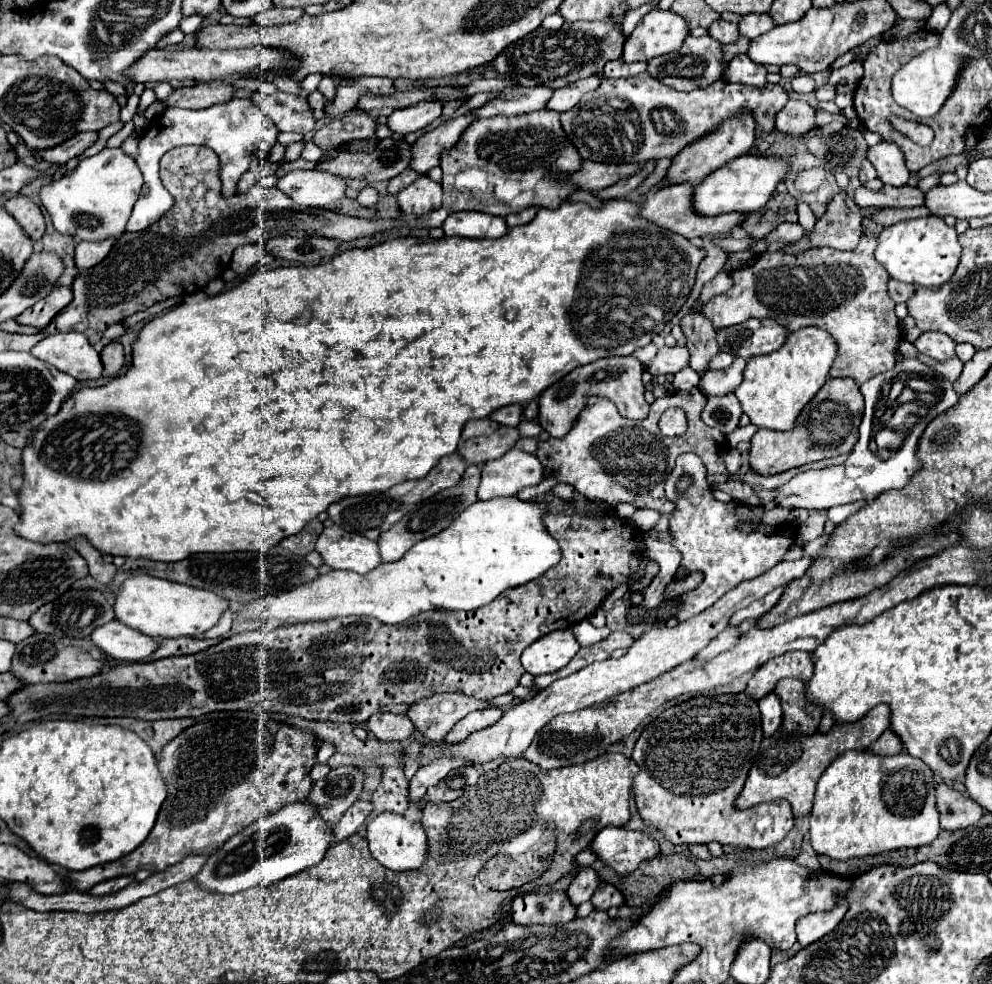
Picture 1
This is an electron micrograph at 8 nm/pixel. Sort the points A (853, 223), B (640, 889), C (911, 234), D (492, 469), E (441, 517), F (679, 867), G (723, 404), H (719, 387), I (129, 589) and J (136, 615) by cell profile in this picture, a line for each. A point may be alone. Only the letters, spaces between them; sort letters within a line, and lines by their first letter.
A
B F
C
D
E
G
H
I J

